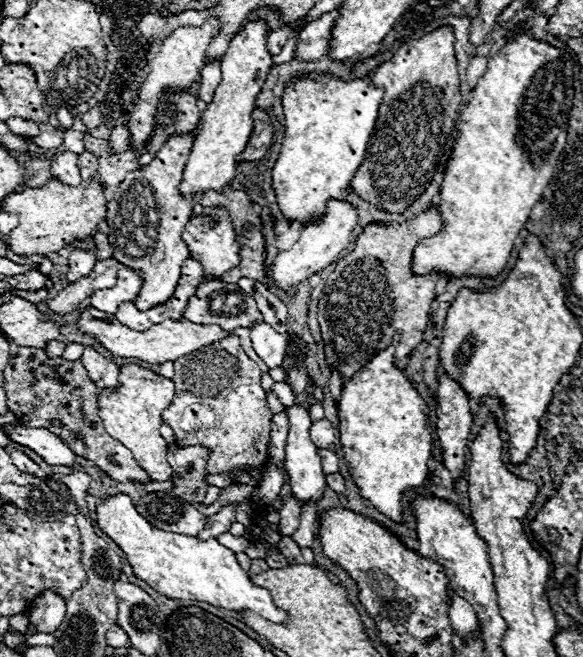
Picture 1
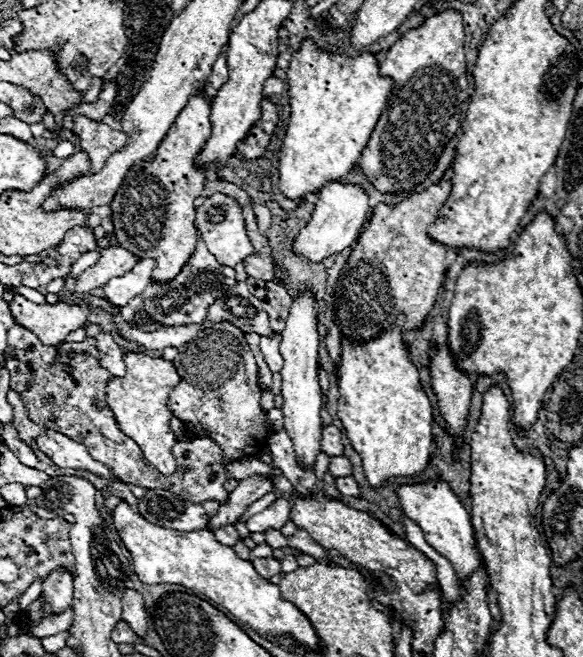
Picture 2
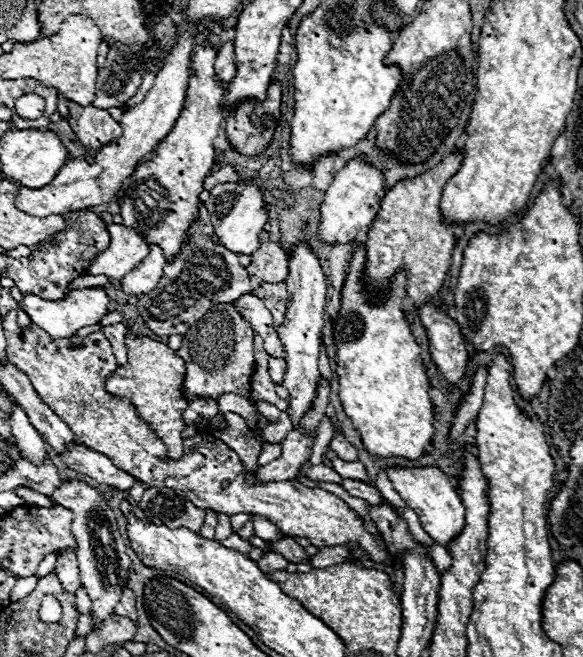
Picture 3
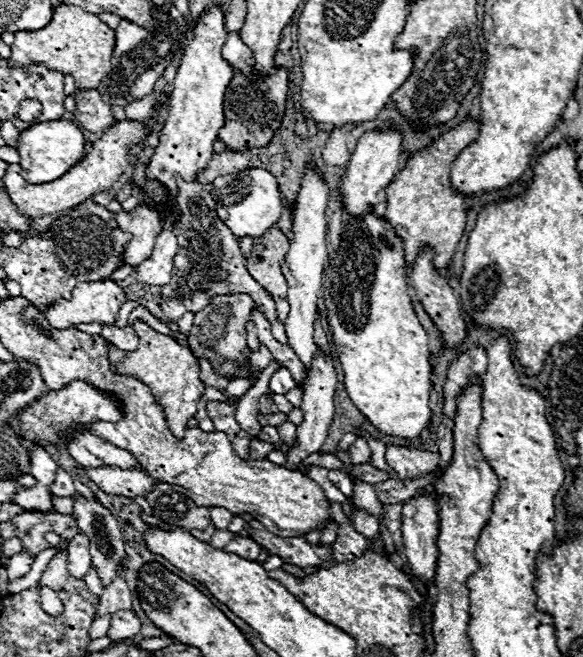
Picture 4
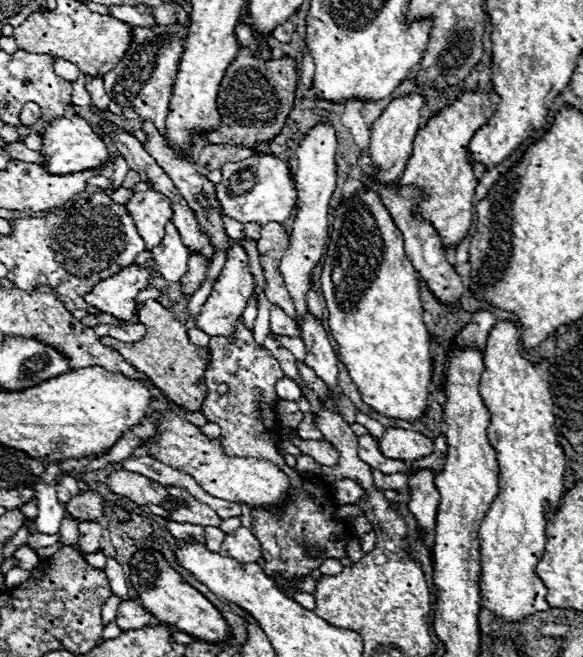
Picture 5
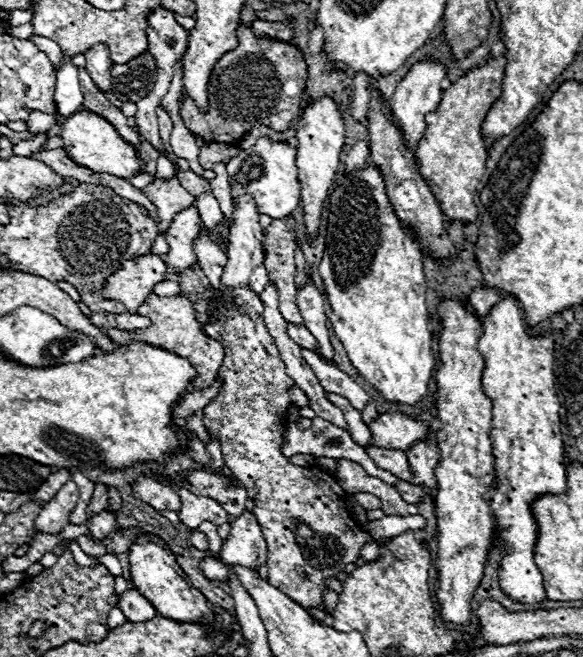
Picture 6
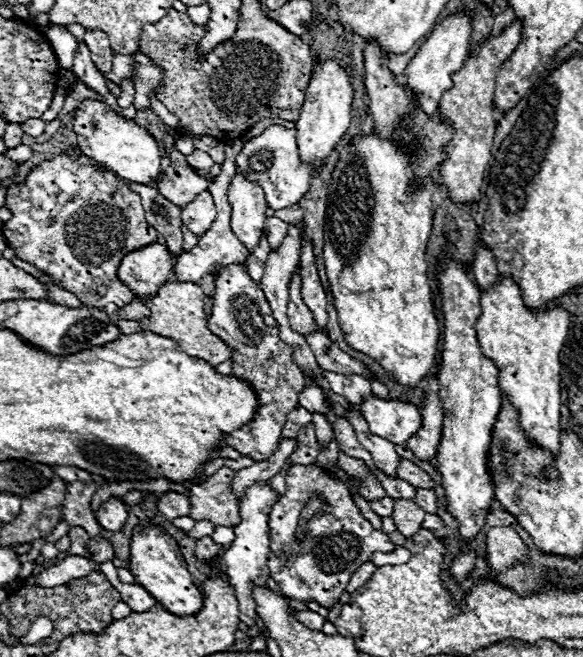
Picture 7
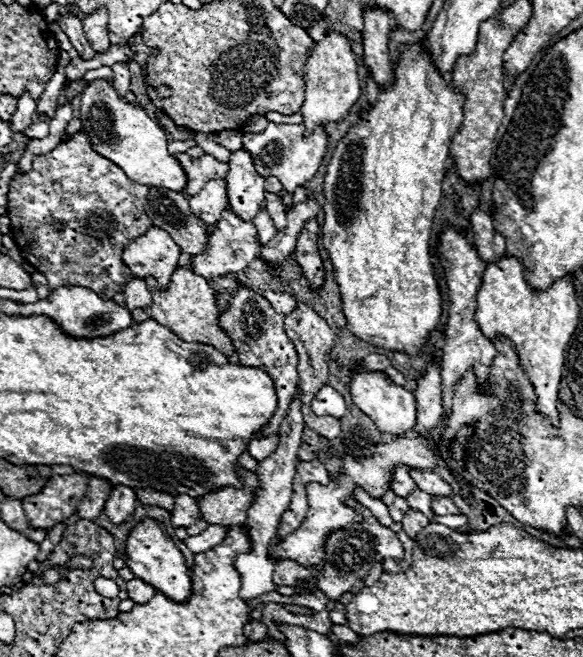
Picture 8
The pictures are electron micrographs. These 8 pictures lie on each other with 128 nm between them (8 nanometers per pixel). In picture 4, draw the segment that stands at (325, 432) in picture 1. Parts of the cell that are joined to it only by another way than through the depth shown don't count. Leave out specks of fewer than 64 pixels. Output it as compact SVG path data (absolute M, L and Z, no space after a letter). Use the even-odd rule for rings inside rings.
M356 438L350 446L348 446L348 454L352 464L366 464L370 460L370 448L368 442L364 438Z

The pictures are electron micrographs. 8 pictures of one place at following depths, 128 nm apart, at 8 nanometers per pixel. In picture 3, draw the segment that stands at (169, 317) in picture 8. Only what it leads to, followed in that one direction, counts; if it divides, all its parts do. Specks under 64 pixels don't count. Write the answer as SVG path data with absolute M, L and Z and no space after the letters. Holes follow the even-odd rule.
M128 334L128 364L120 366L108 380L106 388L116 398L128 398L138 416L152 426L156 436L166 444L168 458L176 460L182 456L182 412L190 404L182 396L182 382L184 382L184 360L176 356L174 350L170 350L166 344L154 342L150 338L138 338L134 334Z

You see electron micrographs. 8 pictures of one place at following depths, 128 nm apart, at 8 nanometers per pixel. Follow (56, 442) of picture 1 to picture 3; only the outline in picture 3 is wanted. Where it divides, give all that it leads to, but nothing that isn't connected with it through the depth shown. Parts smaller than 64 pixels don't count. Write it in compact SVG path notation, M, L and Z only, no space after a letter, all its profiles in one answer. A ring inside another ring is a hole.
M72 442L68 452L64 452L64 454L60 452L58 456L68 468L82 472L82 474L88 474L96 482L114 486L118 490L130 490L134 486L134 482L138 482L130 474L126 474L124 470L116 468L110 462L110 458L104 458L100 452L94 452L94 450L86 448L84 444Z

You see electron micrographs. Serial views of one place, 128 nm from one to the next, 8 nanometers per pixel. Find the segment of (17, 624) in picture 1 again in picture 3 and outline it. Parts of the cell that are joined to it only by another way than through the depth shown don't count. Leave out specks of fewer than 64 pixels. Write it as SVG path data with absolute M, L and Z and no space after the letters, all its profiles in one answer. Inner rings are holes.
M52 554L52 556L46 556L40 564L38 564L38 570L36 570L36 578L44 578L46 574L50 574L54 570L54 564L56 564L56 558L58 554Z

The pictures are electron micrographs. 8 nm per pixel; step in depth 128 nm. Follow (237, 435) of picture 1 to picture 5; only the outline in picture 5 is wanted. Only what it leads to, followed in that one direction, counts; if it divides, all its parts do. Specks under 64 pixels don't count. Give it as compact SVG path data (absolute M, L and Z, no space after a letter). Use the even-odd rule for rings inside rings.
M232 244L232 250L228 252L228 260L224 264L224 270L220 272L212 294L208 296L208 300L204 302L200 316L196 318L196 328L206 332L208 336L232 336L238 324L238 318L242 316L252 292L254 292L254 280L252 274L248 270L248 262L246 262L246 252L242 250L240 244Z

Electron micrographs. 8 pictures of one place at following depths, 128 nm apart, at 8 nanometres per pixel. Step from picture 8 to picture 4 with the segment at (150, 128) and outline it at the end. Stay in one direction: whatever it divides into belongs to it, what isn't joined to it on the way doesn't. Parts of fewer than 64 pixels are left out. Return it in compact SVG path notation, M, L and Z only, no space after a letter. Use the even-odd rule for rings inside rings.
M52 120L52 122L42 122L28 130L22 130L18 136L18 144L14 148L20 154L20 168L22 168L24 180L32 184L46 184L60 178L84 156L84 138L76 122Z

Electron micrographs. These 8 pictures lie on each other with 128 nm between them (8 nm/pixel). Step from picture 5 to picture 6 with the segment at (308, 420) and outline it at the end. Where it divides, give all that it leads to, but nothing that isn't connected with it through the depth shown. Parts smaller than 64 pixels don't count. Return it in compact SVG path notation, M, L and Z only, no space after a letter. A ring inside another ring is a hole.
M312 418L312 426L310 426L308 430L298 430L296 424L290 422L290 424L286 426L286 432L284 432L282 452L284 452L284 456L288 456L288 458L290 458L290 456L296 456L296 454L312 454L312 456L328 456L328 458L348 458L348 460L360 464L370 476L380 478L382 482L386 482L386 484L390 484L390 486L396 484L396 480L398 480L396 476L388 474L386 470L380 470L380 468L368 458L368 454L364 452L364 448L358 446L358 444L352 440L352 436L350 436L348 432L344 432L344 430L336 428L336 426L332 426L330 422L324 422L322 418Z

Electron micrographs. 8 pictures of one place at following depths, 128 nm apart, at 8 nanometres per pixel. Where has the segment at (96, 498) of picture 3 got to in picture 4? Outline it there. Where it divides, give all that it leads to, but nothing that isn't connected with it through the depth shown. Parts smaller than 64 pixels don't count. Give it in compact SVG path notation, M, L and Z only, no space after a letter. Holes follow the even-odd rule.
M74 494L72 496L74 500L74 516L76 516L76 522L78 522L78 530L84 532L84 536L90 538L90 566L98 572L100 580L102 580L102 586L106 588L108 584L112 584L114 576L118 576L118 568L122 570L124 568L124 560L126 560L126 544L124 544L124 538L122 538L122 532L118 528L118 522L116 518L112 516L112 512L108 508L104 508L98 500L88 500L80 494Z

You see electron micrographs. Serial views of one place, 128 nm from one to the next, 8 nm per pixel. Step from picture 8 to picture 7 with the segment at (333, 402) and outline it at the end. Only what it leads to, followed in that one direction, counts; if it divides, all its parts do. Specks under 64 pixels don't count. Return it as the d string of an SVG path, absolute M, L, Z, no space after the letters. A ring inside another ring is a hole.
M306 386L304 392L298 394L298 404L302 408L306 408L308 412L320 412L326 416L326 406L324 406L324 396L318 388L314 386Z

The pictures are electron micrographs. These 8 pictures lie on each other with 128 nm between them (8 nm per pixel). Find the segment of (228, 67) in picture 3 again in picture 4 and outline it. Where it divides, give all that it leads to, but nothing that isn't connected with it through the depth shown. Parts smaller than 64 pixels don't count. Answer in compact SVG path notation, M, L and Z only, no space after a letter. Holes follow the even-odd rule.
M230 32L228 38L226 38L226 44L224 44L224 60L228 60L228 64L232 66L234 72L250 72L254 60L252 60L252 52L248 46L244 46L244 42L240 40L238 32Z

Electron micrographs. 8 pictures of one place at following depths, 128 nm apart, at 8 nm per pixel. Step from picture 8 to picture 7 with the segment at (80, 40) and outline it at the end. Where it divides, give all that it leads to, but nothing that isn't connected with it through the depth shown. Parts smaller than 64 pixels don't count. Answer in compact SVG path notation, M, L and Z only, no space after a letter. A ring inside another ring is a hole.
M78 44L76 56L74 56L74 74L78 76L78 82L86 84L90 90L94 90L96 94L100 94L100 100L104 104L108 104L110 110L114 110L114 112L120 114L120 108L116 104L116 98L108 92L106 78L100 76L100 72L96 70L96 66L92 62L92 54L86 48L86 44Z

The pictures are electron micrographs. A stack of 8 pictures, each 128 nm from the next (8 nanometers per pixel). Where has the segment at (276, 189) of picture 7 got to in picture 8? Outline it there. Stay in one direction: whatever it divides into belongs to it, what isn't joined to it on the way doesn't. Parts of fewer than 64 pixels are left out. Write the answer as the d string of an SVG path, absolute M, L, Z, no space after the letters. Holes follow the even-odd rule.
M270 122L262 132L246 132L242 136L242 146L244 150L250 152L254 168L260 176L276 176L284 192L294 194L298 186L304 186L314 178L314 174L320 168L320 162L326 154L326 142L328 136L322 128L316 128L316 132L308 138L304 138L304 124L274 124Z

